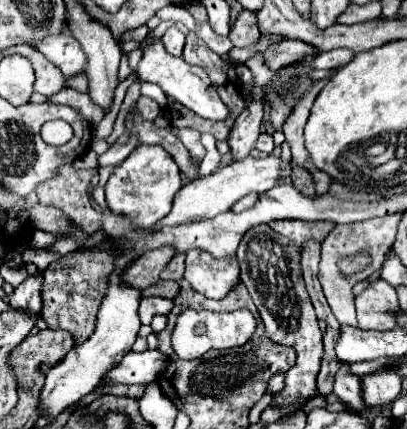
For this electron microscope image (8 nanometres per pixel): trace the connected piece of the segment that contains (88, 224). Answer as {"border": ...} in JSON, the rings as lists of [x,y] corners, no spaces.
{"border":[[[64,166],[58,178],[44,182],[36,190],[42,204],[60,208],[86,234],[98,232],[102,222],[102,214],[94,210],[88,196],[92,174],[92,170],[76,170],[74,166]]]}

